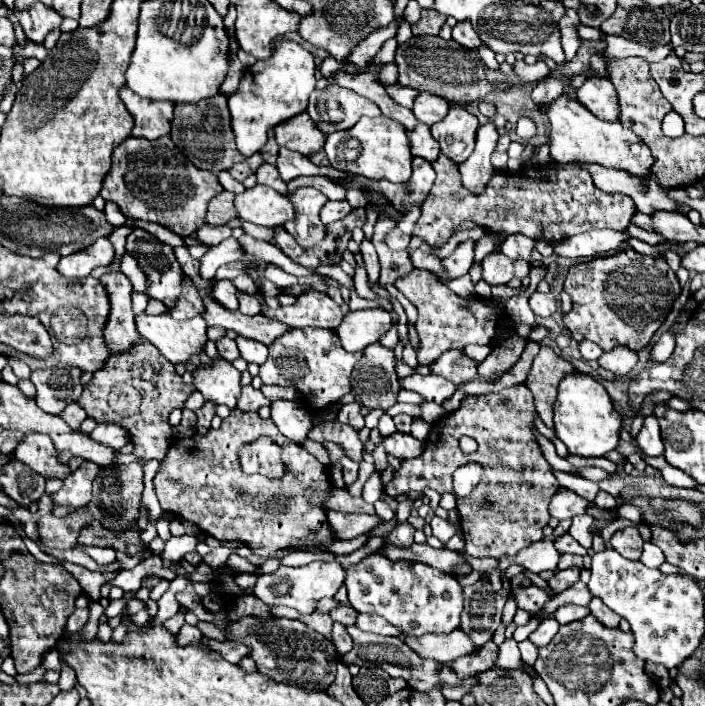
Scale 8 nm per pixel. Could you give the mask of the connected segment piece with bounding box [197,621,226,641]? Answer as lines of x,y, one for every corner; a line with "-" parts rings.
199,621
197,627
204,636
209,637
210,639
215,639
217,641
226,640
223,632
212,623

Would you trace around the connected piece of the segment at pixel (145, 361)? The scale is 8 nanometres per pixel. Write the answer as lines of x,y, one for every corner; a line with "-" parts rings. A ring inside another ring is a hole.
143,341
143,345
135,345
131,353
123,355
111,355
107,363
93,373
93,379
83,387
83,393
79,397
79,405
85,409
87,417
95,419
97,423
117,423
129,433
129,441
133,443
133,455
139,459
163,459
163,453
167,451
167,445
173,441
173,427
169,427
169,413
173,409
183,409
187,397
193,393
193,385
185,385
181,381
181,375
175,373
175,367
151,345
149,341
-
117,383
131,383
133,387
139,387
143,391
143,405
139,415
135,417
119,417
111,411
107,405
107,395
113,385

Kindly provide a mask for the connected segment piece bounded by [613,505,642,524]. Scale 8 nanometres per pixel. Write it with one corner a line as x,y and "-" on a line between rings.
624,505
618,509
615,507
613,510
617,512
619,517
630,519
637,524
642,523
640,510
634,506

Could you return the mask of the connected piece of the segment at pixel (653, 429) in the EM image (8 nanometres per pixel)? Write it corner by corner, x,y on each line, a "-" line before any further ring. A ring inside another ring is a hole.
655,415
645,417
645,423
639,431
639,435
635,437
639,449
649,455
649,457
659,457
663,455
663,441
661,441
661,433
659,433
659,423

